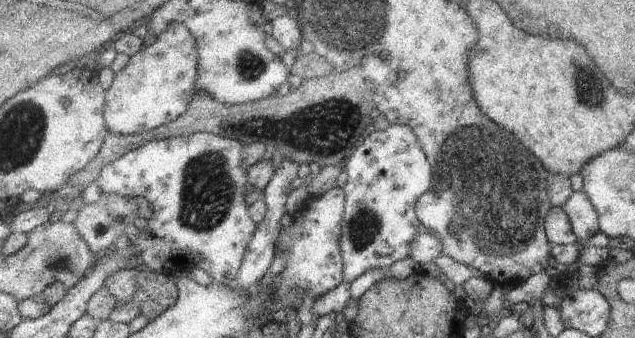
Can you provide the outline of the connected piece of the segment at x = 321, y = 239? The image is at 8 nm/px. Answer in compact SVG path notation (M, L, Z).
M334 187L322 196L312 195L302 211L292 215L292 225L283 230L277 253L286 259L286 270L291 271L290 261L297 263L297 285L311 291L315 297L323 297L331 289L337 289L343 281L344 259L340 248L342 221L346 210L344 188Z

